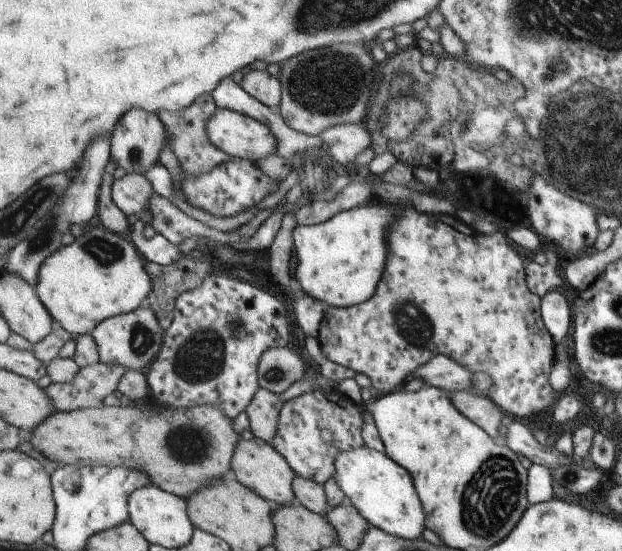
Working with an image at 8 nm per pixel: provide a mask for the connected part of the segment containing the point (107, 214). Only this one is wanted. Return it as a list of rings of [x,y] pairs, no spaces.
[[[104,171],[102,176],[102,184],[98,192],[98,212],[99,220],[103,226],[118,234],[124,234],[130,224],[128,224],[127,214],[124,214],[118,205],[114,202],[113,194],[111,193],[111,184],[113,178],[111,174]]]

